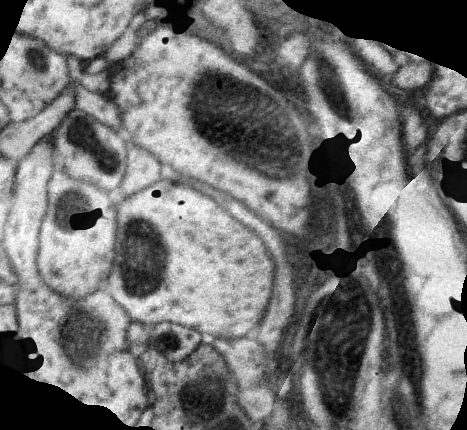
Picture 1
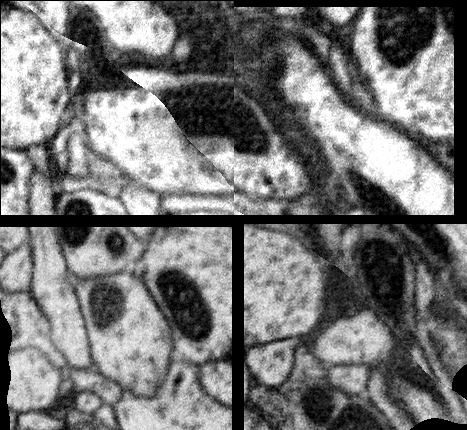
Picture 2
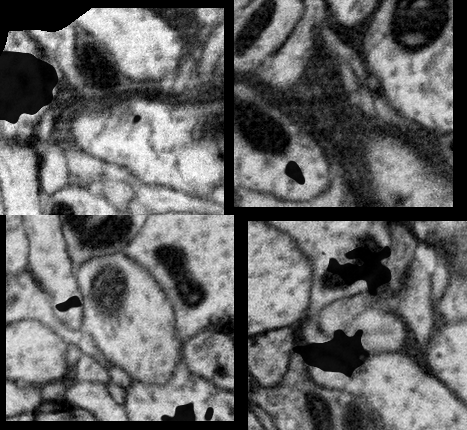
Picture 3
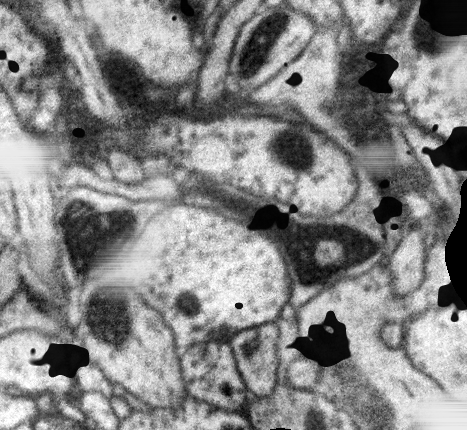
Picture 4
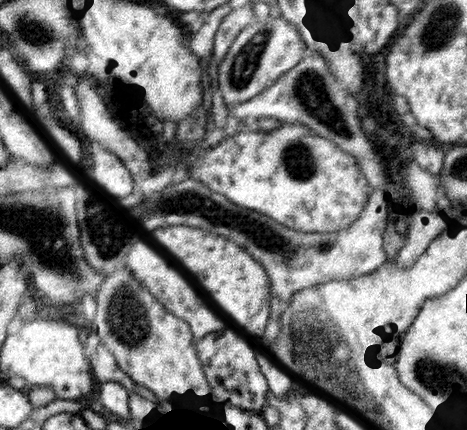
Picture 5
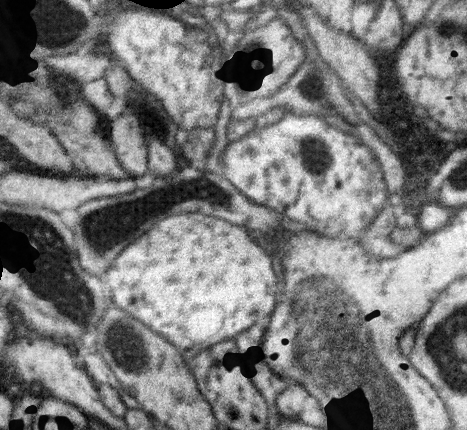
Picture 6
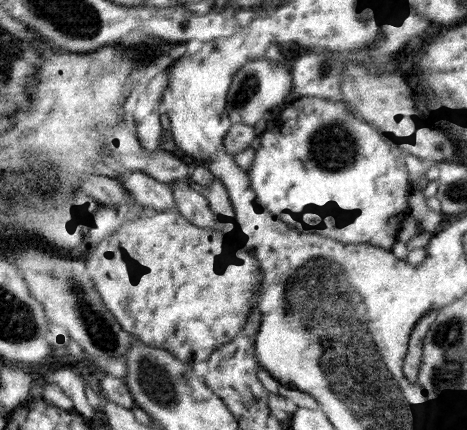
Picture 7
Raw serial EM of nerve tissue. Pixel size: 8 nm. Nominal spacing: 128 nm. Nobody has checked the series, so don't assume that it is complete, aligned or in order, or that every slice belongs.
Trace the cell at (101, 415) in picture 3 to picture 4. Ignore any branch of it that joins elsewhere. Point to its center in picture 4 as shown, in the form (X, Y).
(94, 404)

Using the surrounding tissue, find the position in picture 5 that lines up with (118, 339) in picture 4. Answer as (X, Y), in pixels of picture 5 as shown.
(129, 327)

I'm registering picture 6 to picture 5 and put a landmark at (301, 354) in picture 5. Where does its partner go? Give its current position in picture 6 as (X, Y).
(312, 342)

